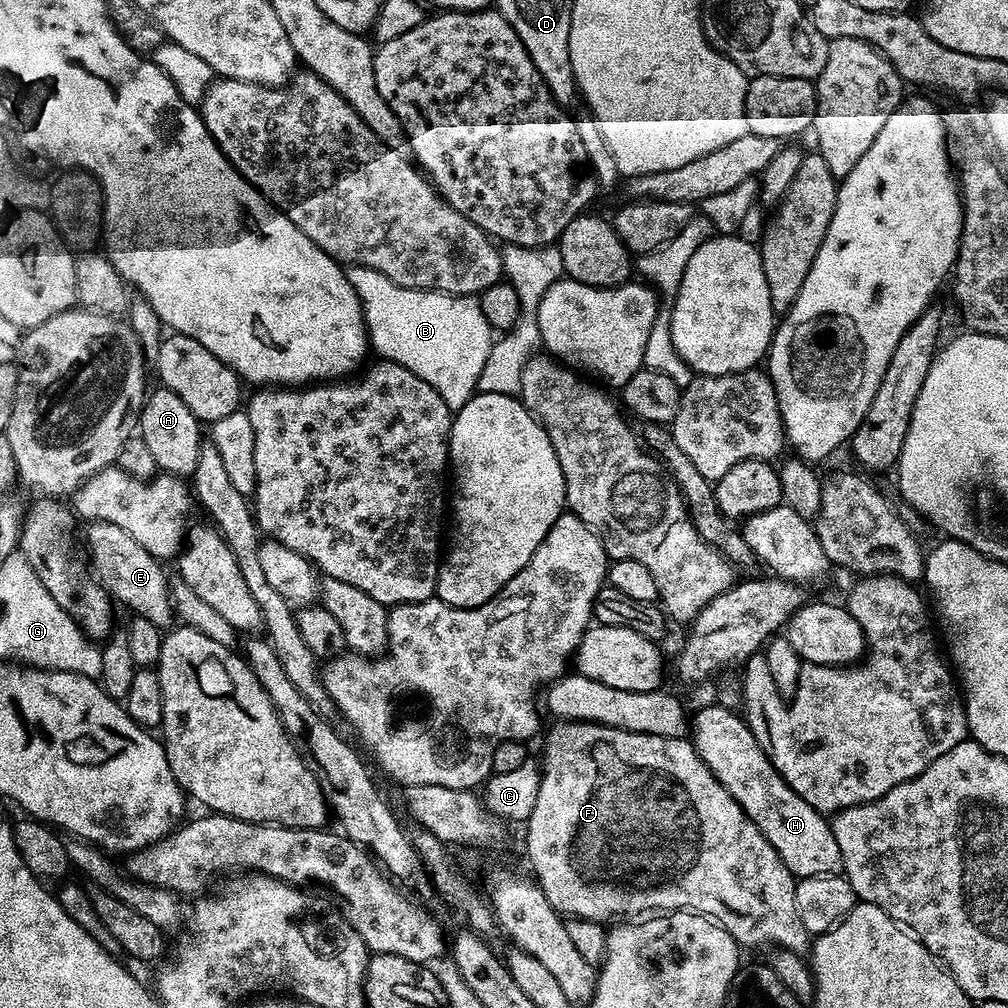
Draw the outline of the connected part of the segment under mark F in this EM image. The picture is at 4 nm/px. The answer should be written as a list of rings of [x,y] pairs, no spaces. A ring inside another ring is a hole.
[[[564,714],[557,721],[548,723],[548,728],[534,748],[534,762],[538,764],[536,769],[536,797],[534,798],[534,810],[530,814],[526,825],[528,837],[526,843],[532,857],[536,860],[543,879],[548,880],[550,887],[556,891],[556,896],[561,900],[560,904],[565,908],[577,908],[595,916],[608,914],[611,908],[619,904],[629,904],[632,910],[667,910],[669,908],[687,908],[689,904],[696,904],[696,912],[703,916],[709,916],[717,920],[722,927],[733,934],[748,932],[748,944],[752,948],[760,948],[763,944],[776,944],[777,949],[804,954],[810,948],[810,933],[802,926],[802,918],[798,918],[798,906],[794,902],[797,877],[784,863],[782,858],[766,842],[762,830],[754,826],[750,814],[745,806],[736,797],[736,792],[716,768],[711,765],[704,754],[703,749],[695,739],[679,740],[678,738],[666,738],[658,734],[642,734],[642,730],[630,730],[626,726],[611,724],[597,717],[586,717],[582,714]]]

